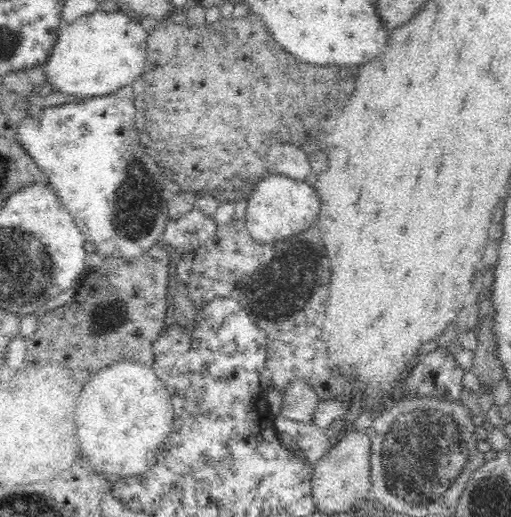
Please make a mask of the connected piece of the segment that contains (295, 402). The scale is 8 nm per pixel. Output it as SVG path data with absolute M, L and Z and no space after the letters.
M293 380L283 390L283 404L279 406L280 414L297 422L311 423L321 394L312 389L308 380Z

